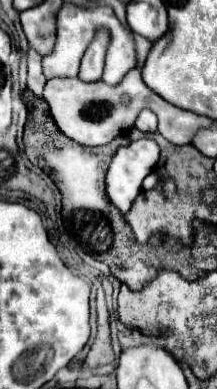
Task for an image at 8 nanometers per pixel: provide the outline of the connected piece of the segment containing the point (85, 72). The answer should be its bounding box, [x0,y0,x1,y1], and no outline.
[79,32,109,82]

